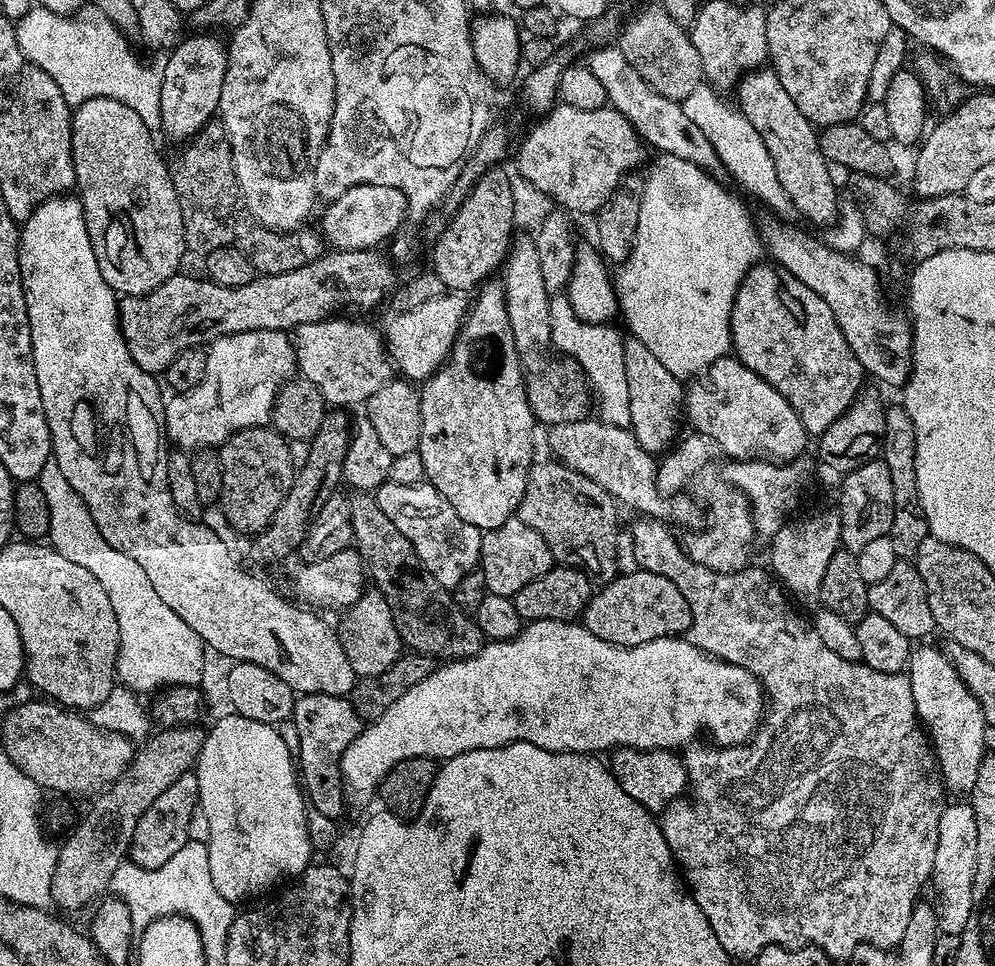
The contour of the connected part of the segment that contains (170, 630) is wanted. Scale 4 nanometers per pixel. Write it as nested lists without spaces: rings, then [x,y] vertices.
[[[55,459],[48,460],[42,470],[39,481],[42,494],[46,494],[46,506],[50,506],[51,547],[62,554],[62,558],[70,558],[70,562],[78,562],[78,566],[86,566],[98,582],[110,594],[110,606],[114,606],[114,614],[120,627],[120,655],[116,658],[116,675],[123,687],[131,688],[137,694],[145,694],[161,686],[187,684],[199,685],[204,676],[204,652],[206,645],[199,634],[190,630],[158,593],[150,586],[150,578],[146,578],[146,570],[140,572],[142,566],[136,568],[138,562],[132,564],[134,558],[126,558],[98,530],[90,510],[82,502],[82,498],[66,482],[62,470],[58,470]]]

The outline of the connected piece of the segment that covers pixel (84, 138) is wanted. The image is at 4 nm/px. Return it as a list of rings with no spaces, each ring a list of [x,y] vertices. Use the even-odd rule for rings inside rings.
[[[90,98],[86,102],[75,105],[72,113],[72,161],[76,175],[74,188],[78,193],[80,204],[84,208],[86,230],[90,234],[90,242],[94,246],[94,254],[98,258],[98,270],[102,270],[102,278],[106,278],[112,291],[121,297],[144,296],[148,292],[153,292],[155,288],[162,286],[162,282],[166,282],[181,271],[180,263],[184,260],[184,254],[186,255],[182,206],[179,205],[178,194],[175,192],[169,161],[164,161],[160,157],[160,152],[156,149],[156,140],[152,136],[155,136],[153,129],[148,128],[146,122],[142,122],[142,118],[138,118],[138,114],[134,114],[134,110],[130,110],[130,106],[126,106],[114,98]]]

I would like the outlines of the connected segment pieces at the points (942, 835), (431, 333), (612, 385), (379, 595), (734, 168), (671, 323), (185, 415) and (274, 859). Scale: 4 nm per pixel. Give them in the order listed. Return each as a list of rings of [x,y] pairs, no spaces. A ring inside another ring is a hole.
[[[949,803],[940,813],[938,846],[934,850],[934,866],[931,883],[936,884],[940,901],[935,901],[936,931],[939,935],[959,936],[966,930],[966,922],[972,909],[974,870],[978,862],[978,826],[974,822],[971,803]]]
[[[449,291],[418,306],[416,310],[386,310],[380,322],[385,327],[382,327],[382,334],[395,367],[414,382],[423,382],[431,377],[451,356],[469,307],[470,300],[465,293]]]
[[[556,298],[551,301],[552,309],[552,343],[564,351],[565,357],[580,365],[580,371],[586,377],[594,393],[594,404],[600,407],[599,419],[605,424],[623,425],[628,406],[628,388],[626,374],[623,370],[623,344],[621,334],[614,327],[605,324],[588,324],[577,318],[567,299]]]
[[[364,590],[361,597],[343,613],[344,621],[341,622],[340,628],[338,624],[340,645],[346,654],[346,662],[350,662],[350,666],[360,678],[382,675],[390,670],[402,655],[397,617],[383,592],[372,591]]]
[[[702,82],[682,103],[686,110],[686,118],[710,138],[714,150],[720,156],[720,163],[725,169],[736,175],[736,180],[748,192],[753,192],[760,200],[769,200],[772,204],[784,204],[786,197],[782,186],[778,182],[778,174],[774,170],[774,162],[770,158],[770,150],[766,150],[766,142],[750,126],[750,122],[744,117],[744,113],[732,108],[723,100],[714,88]]]
[[[663,154],[657,155],[656,169],[648,176],[648,181],[644,184],[644,192],[640,196],[640,221],[636,231],[636,243],[632,246],[632,252],[628,259],[619,265],[620,273],[615,273],[614,283],[617,298],[619,300],[619,311],[622,318],[628,323],[627,331],[636,336],[649,347],[650,350],[660,360],[664,361],[667,370],[670,370],[679,378],[692,378],[709,368],[715,360],[729,355],[732,348],[732,327],[730,318],[732,317],[732,303],[736,297],[736,291],[744,276],[762,260],[762,236],[752,225],[752,216],[744,209],[744,204],[736,196],[731,196],[722,185],[716,181],[709,173],[703,172],[694,162],[686,162],[682,158],[674,158]]]
[[[246,330],[220,336],[207,345],[206,351],[206,378],[202,378],[202,386],[192,392],[173,395],[173,400],[169,399],[164,409],[162,423],[167,439],[180,450],[219,446],[226,443],[233,432],[267,425],[272,418],[276,395],[298,372],[296,345],[293,337],[284,330]]]
[[[227,714],[211,729],[207,729],[204,737],[204,745],[200,751],[200,757],[196,760],[195,774],[198,778],[198,810],[206,814],[206,822],[210,825],[210,838],[208,839],[208,857],[210,858],[210,878],[214,878],[214,886],[222,898],[239,902],[243,896],[248,896],[251,892],[260,892],[263,888],[268,888],[279,876],[292,875],[292,878],[299,877],[305,868],[309,867],[314,856],[314,849],[308,837],[308,823],[306,822],[306,796],[302,791],[302,785],[298,779],[298,768],[294,763],[294,752],[286,741],[280,737],[279,727],[254,722],[245,716]]]

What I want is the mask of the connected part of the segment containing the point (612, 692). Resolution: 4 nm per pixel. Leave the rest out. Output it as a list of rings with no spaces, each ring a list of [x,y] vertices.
[[[532,620],[527,626],[521,627],[520,635],[511,640],[494,640],[485,643],[476,656],[469,656],[463,662],[448,662],[443,666],[436,666],[428,677],[412,686],[381,717],[361,727],[358,738],[346,746],[340,763],[340,773],[344,779],[344,791],[349,801],[357,800],[364,804],[371,796],[377,795],[380,784],[386,774],[398,762],[408,756],[431,756],[437,762],[449,760],[470,750],[479,748],[501,748],[507,744],[517,744],[525,740],[542,750],[551,752],[586,752],[589,754],[604,754],[617,748],[634,748],[637,750],[651,750],[662,748],[665,750],[680,750],[691,745],[697,739],[700,731],[704,731],[709,741],[716,746],[731,746],[733,744],[747,744],[756,729],[760,727],[761,719],[766,711],[766,697],[764,689],[760,687],[760,679],[750,670],[742,666],[734,666],[725,660],[717,660],[709,652],[696,648],[686,638],[663,636],[654,642],[642,642],[638,646],[618,646],[610,642],[602,642],[590,630],[584,628],[583,623],[566,620]]]

